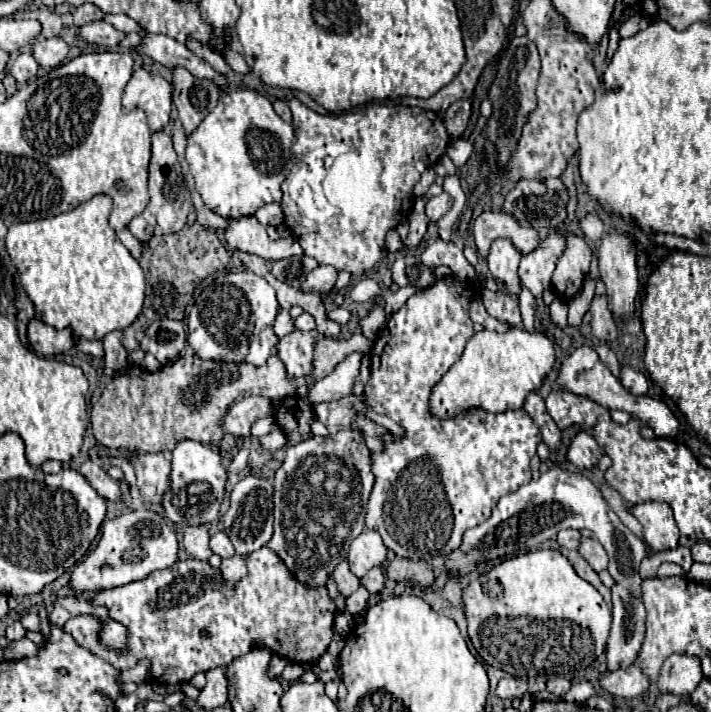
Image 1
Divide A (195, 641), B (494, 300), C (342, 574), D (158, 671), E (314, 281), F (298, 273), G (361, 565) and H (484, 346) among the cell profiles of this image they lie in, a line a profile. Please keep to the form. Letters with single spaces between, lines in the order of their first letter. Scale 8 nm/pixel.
A D
B
C
E
F
G
H

